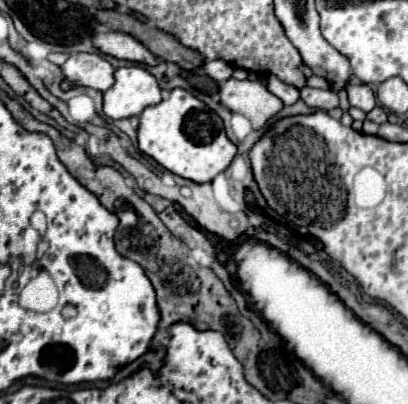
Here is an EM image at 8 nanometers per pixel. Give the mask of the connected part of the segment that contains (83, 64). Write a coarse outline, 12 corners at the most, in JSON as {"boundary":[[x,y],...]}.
{"boundary":[[97,53],[71,55],[63,89],[107,91],[115,69]]}

